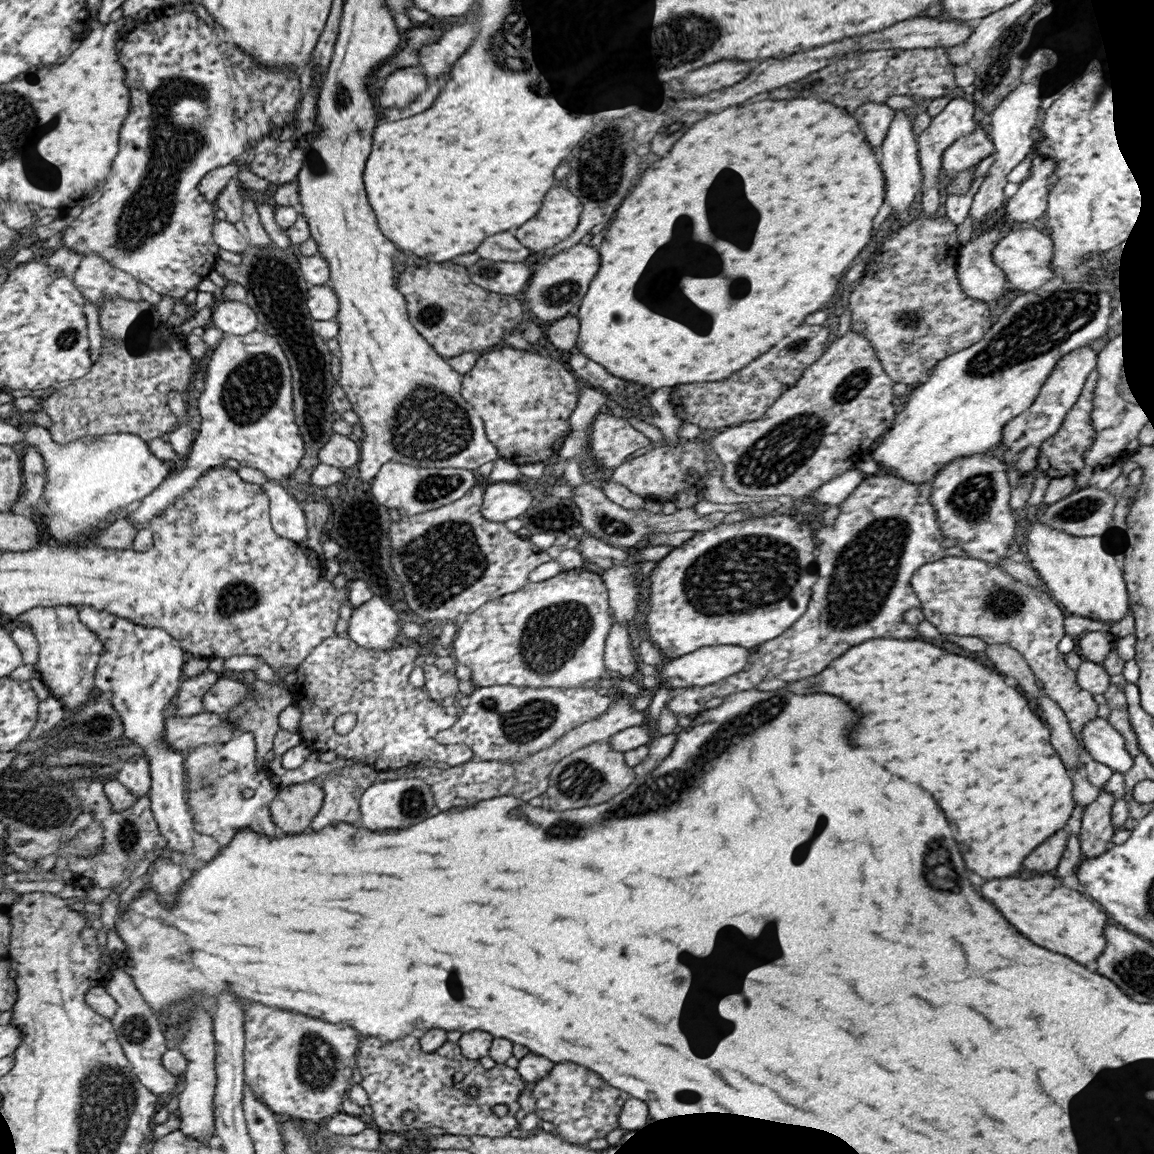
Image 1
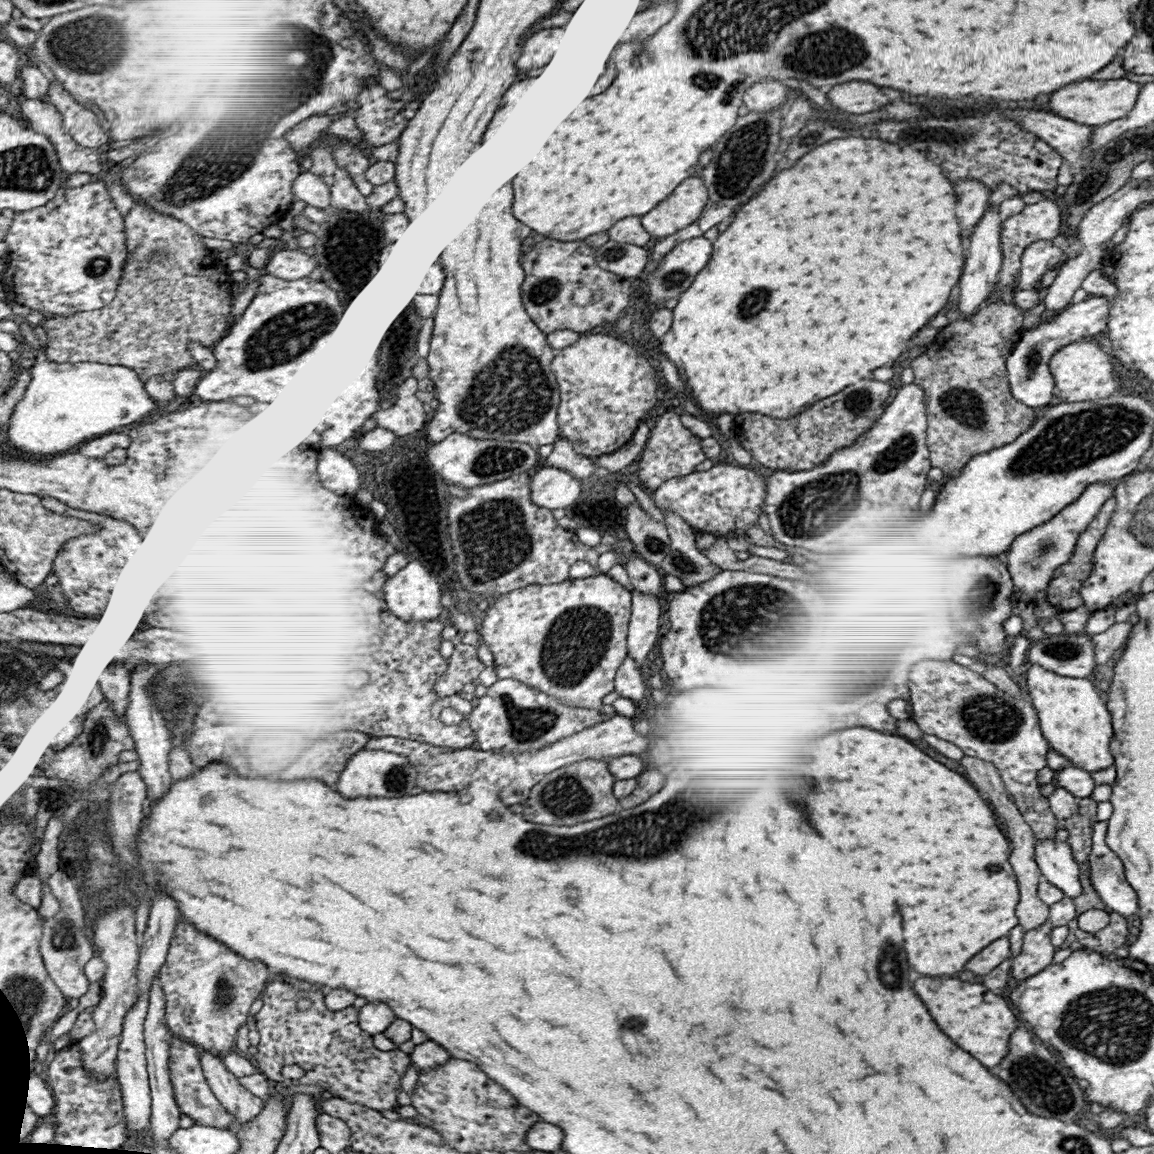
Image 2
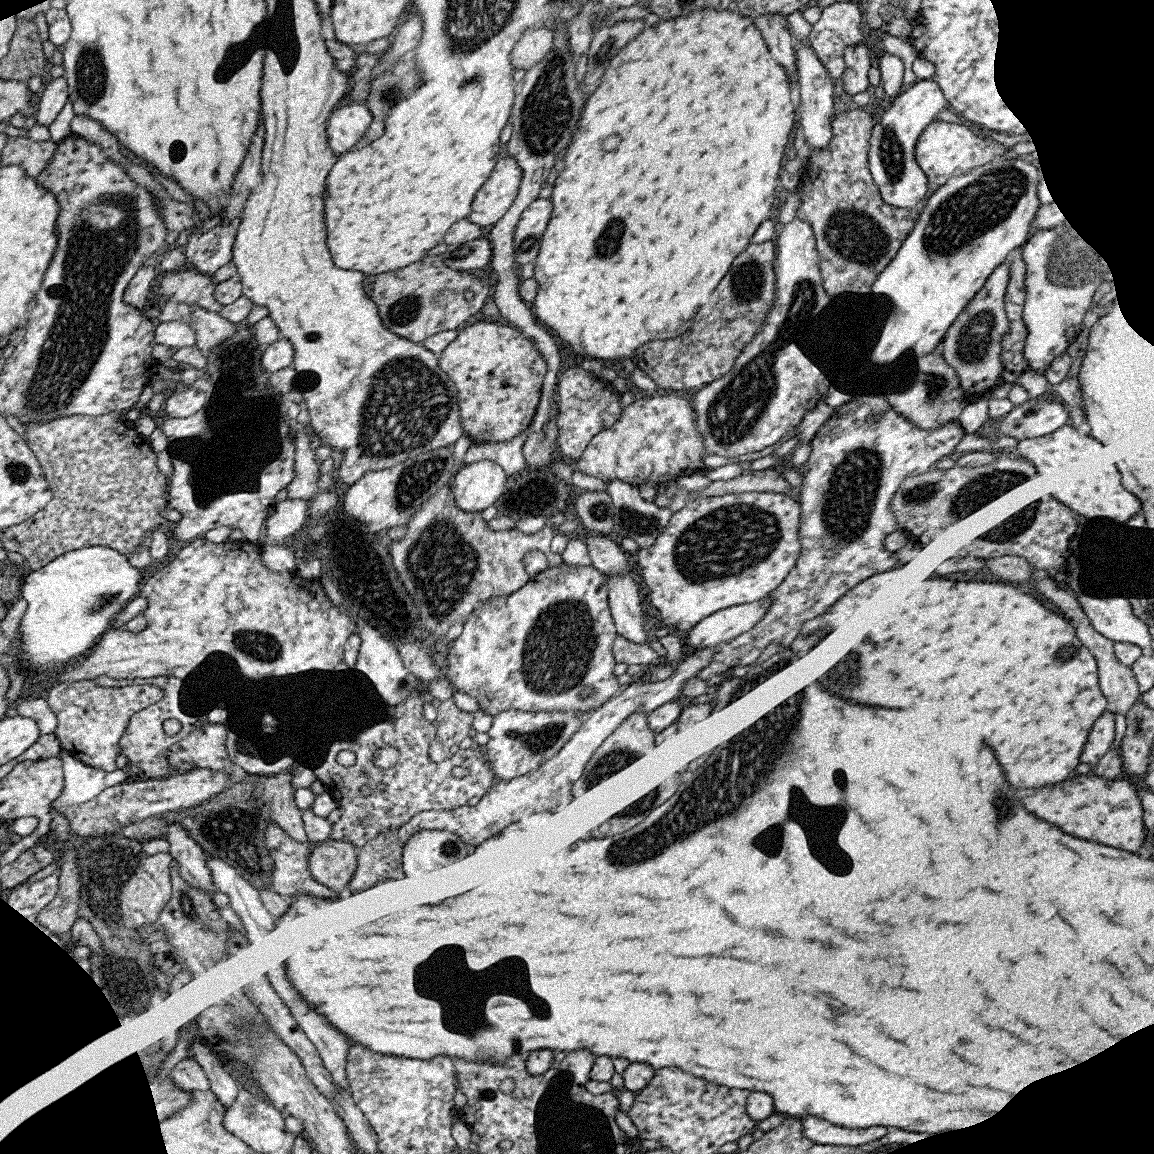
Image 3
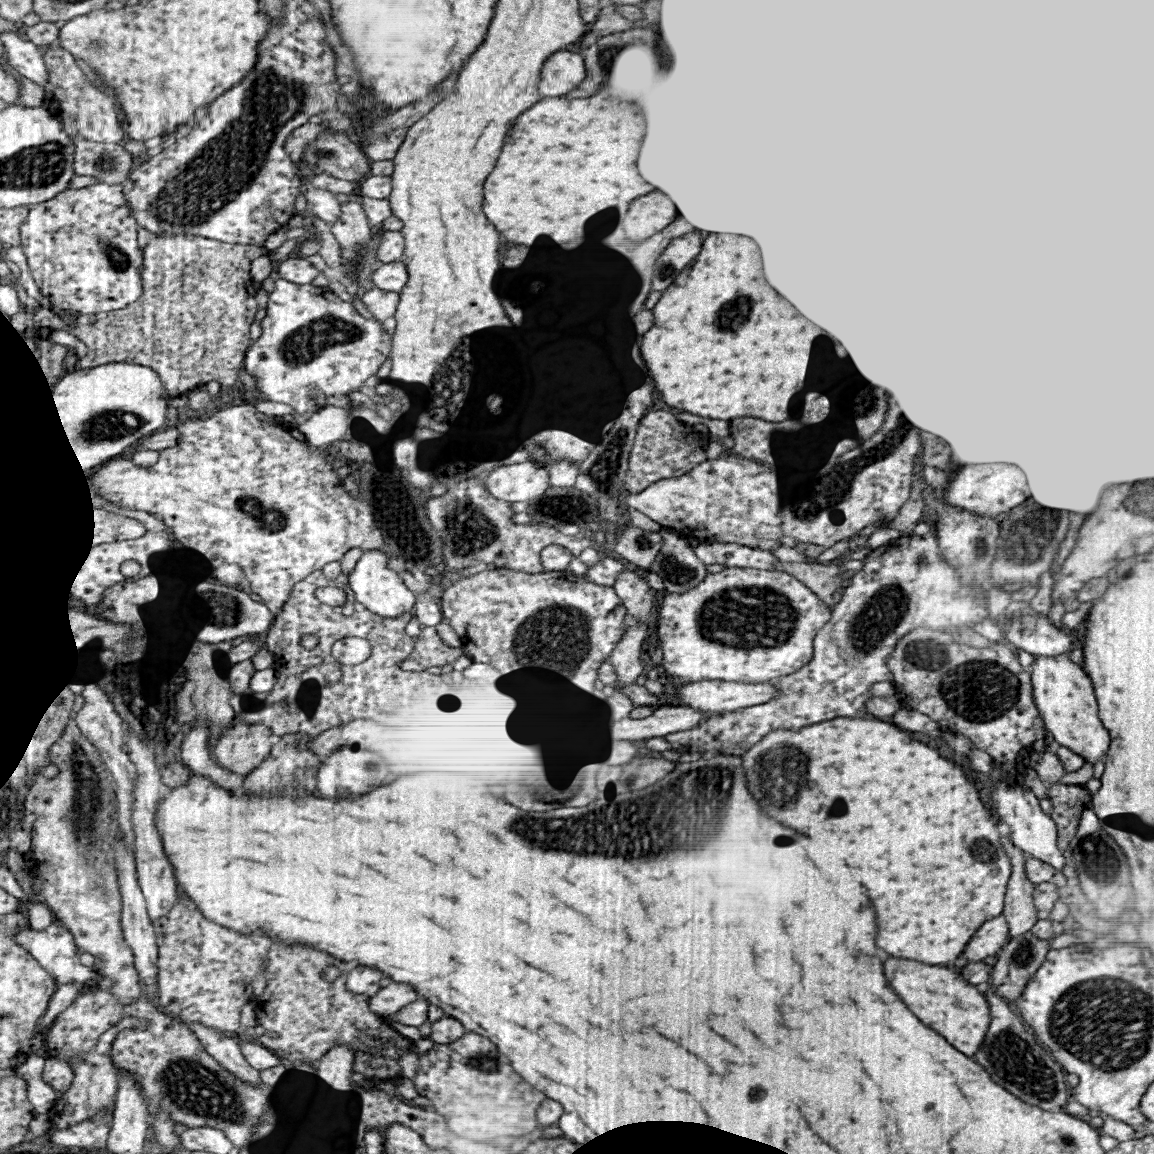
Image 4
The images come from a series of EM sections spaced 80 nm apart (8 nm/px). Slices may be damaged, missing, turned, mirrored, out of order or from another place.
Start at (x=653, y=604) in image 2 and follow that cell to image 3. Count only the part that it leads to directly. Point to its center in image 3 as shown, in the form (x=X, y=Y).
(x=624, y=601)

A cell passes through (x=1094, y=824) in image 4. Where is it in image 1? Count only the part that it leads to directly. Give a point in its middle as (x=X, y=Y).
(x=1151, y=740)

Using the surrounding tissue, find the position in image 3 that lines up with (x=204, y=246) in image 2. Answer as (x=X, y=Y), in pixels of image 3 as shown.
(x=101, y=423)

